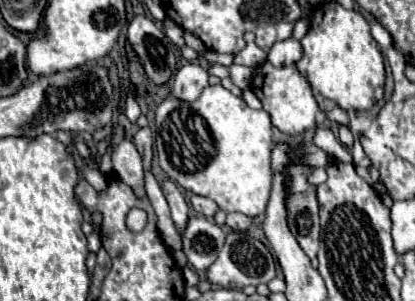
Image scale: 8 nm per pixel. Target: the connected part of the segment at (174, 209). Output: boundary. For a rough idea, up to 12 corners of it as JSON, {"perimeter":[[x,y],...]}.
{"perimeter":[[163,179],[173,221],[185,229],[189,205],[171,179]]}

